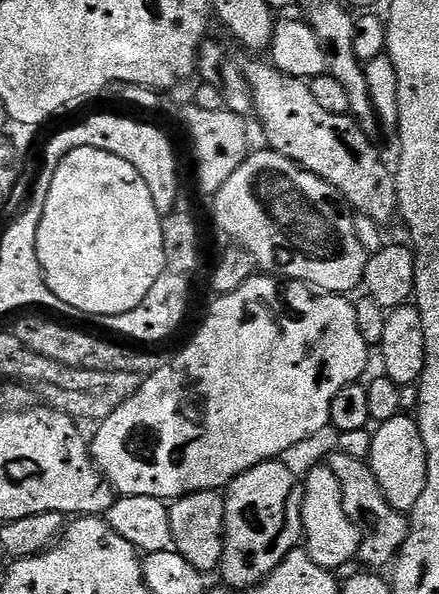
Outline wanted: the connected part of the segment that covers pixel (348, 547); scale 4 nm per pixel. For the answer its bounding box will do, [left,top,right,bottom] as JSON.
[302,462,362,570]

